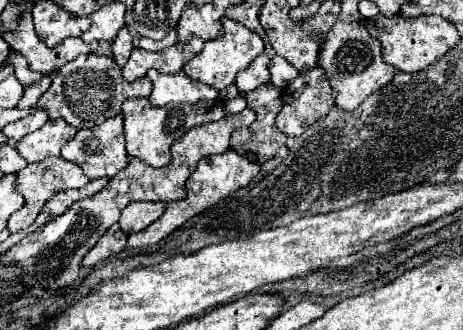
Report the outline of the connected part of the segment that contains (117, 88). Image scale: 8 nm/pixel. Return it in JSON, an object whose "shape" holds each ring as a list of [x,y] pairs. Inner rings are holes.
{"shape":[[[83,54],[75,60],[67,62],[55,76],[49,90],[39,98],[37,106],[45,108],[49,116],[61,118],[75,128],[91,128],[103,124],[107,118],[117,116],[121,112],[121,104],[129,98],[149,98],[153,84],[143,78],[135,82],[127,82],[121,76],[121,68],[115,64],[113,58],[97,56],[97,54]]]}

